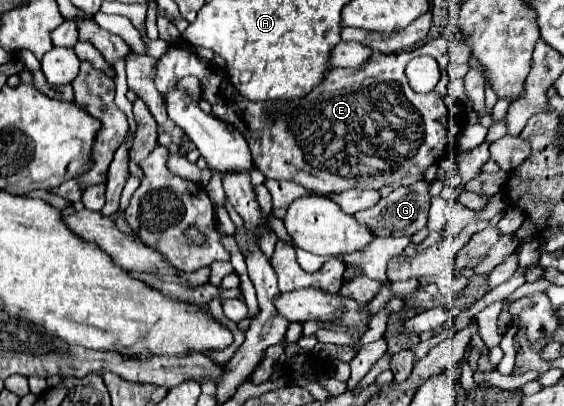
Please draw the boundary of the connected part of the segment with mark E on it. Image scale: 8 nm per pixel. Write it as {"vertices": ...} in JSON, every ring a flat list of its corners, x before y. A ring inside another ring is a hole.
{"vertices":[[437,37,429,41,427,45,413,49,413,51,401,51,401,53,373,53,367,63,363,63,357,69,331,69,329,75,325,75,325,83,317,87,317,91,311,91,303,99,293,99,287,103,249,103,249,99,243,99,233,91,233,85,223,75,221,69,209,67,209,63,201,61,193,53,189,53,189,47,185,43,171,45,169,51,157,61,157,73,155,73,155,85,161,91,161,95,167,93,171,85,175,85,185,75,199,77,203,99,207,99,213,105,213,115,235,125,241,129,241,123,245,125,245,137,253,153,255,167,267,177,267,179,285,179,295,181,303,185,309,191,319,193,341,193,347,189,381,189,385,185,399,183,401,179,409,175,423,177,427,167,433,165,437,159,441,159,443,151,449,145,449,127,451,137,459,133,459,123,451,115,449,123,449,109,443,103,449,95,449,45,445,37],[419,55,431,55,439,61,443,79,431,93,415,93,409,87,409,81,405,77,405,67,413,57]]}

